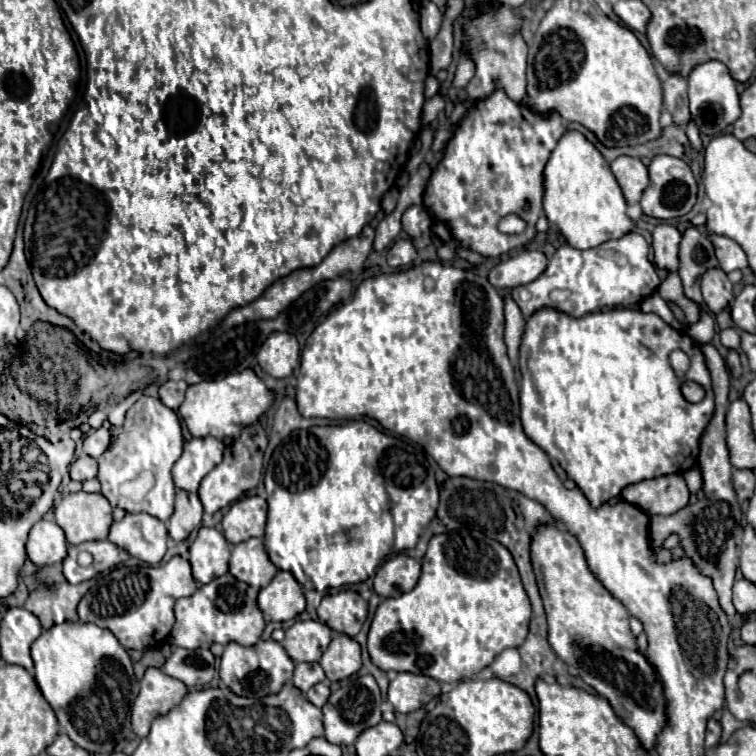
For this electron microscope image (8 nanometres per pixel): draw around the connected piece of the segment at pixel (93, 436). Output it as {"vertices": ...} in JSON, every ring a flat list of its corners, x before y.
{"vertices":[[99,428,99,430,91,430,85,440,83,440,83,450,91,456,91,458,99,458,107,446,111,442,111,434,107,428]]}

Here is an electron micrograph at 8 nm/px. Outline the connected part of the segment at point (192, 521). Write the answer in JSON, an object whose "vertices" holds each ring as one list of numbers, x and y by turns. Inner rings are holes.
{"vertices":[[177,490,175,494,175,512,169,518,169,536,177,542,185,540,195,528,201,528,201,516,203,506,199,502,199,496,193,492]]}

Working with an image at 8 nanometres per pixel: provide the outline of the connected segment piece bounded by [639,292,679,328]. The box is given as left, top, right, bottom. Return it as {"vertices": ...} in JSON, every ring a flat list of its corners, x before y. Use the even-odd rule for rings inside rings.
{"vertices":[[655,292,653,296,649,296,649,298,645,298,645,300,639,304,639,308,641,308,643,312,655,312,655,314,661,316,669,326,679,328,679,320,673,316,673,312,669,310,667,302,665,302,657,292]]}

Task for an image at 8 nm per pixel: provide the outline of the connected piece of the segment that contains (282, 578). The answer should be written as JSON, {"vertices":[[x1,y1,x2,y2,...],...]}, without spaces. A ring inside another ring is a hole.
{"vertices":[[279,570,271,584,259,592,257,604,266,623,285,622,305,610,305,596,293,574]]}

